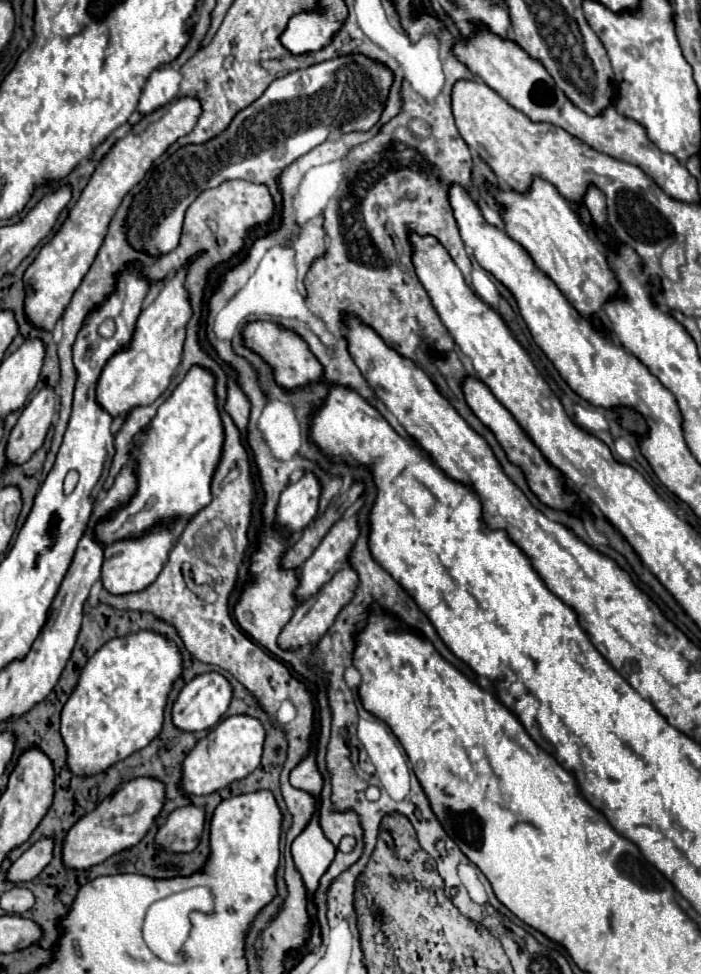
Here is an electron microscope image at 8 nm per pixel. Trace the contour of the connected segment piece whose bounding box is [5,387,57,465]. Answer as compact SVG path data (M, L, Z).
M53 387L41 389L23 409L17 425L11 429L5 457L11 465L23 465L43 445L43 439L57 413L57 395Z

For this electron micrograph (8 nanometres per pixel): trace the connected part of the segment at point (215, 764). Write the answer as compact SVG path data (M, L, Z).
M233 715L221 721L209 735L197 741L195 749L183 761L183 781L181 789L187 795L209 795L219 789L225 789L229 783L245 779L251 775L261 761L265 741L265 729L261 723L249 715Z

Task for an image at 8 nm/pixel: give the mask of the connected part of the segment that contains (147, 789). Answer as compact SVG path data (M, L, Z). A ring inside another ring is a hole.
M139 777L123 783L109 799L101 801L91 813L83 815L65 835L61 859L67 869L87 869L103 863L111 855L137 845L151 829L165 801L165 787L157 779Z

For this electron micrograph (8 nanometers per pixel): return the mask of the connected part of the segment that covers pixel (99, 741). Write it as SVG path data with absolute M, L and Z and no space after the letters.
M139 631L127 637L111 639L103 645L83 667L79 685L73 689L61 713L61 737L67 747L67 767L77 777L89 777L103 773L117 761L123 761L131 753L147 747L161 731L163 711L173 681L181 675L181 653L177 645L165 635L153 631Z

